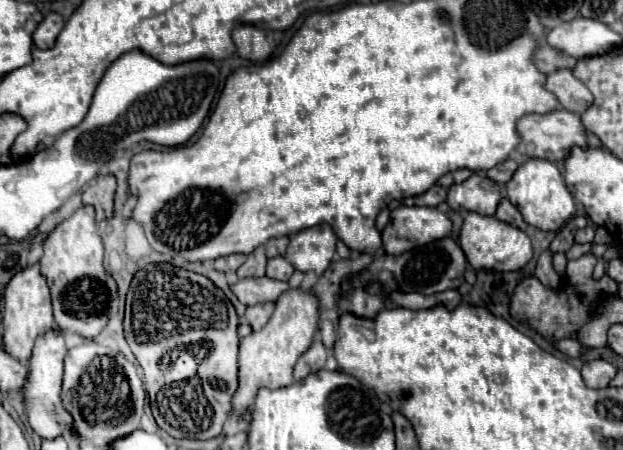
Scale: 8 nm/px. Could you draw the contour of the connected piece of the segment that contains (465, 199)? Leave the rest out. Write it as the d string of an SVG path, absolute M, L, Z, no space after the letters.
M471 174L465 182L453 184L449 188L447 204L455 212L479 212L485 216L493 216L501 198L503 194L499 184L485 176Z

